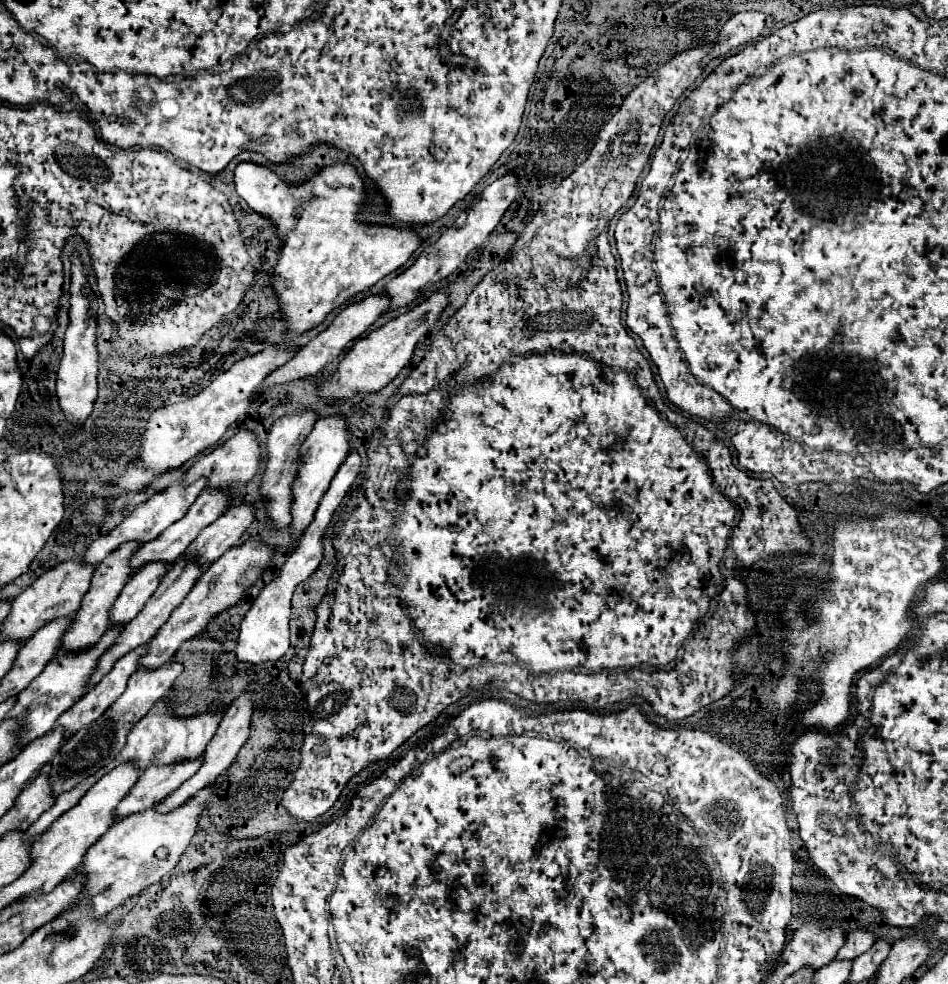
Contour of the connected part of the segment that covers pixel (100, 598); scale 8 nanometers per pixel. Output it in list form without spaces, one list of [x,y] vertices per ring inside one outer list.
[[[125,542],[119,548],[115,548],[101,564],[95,566],[91,588],[85,594],[85,598],[81,602],[81,608],[77,610],[77,614],[73,618],[73,626],[63,636],[61,652],[67,652],[69,648],[89,648],[89,644],[93,644],[93,640],[97,640],[97,636],[101,636],[101,632],[105,632],[105,628],[109,628],[109,612],[111,612],[115,600],[119,598],[121,590],[129,582],[131,574],[133,574],[131,558],[139,548],[141,548],[141,542]]]

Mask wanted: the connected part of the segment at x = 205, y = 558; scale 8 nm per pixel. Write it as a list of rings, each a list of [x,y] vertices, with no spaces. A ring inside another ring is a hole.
[[[239,502],[231,506],[229,512],[225,512],[225,516],[217,518],[205,528],[205,532],[197,536],[197,540],[193,540],[193,544],[187,548],[187,552],[183,552],[183,556],[197,556],[201,564],[217,560],[243,536],[243,532],[253,524],[253,520],[253,504]]]

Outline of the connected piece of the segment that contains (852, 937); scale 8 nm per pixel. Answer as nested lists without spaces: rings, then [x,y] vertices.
[[[857,928],[857,930],[849,932],[849,936],[847,936],[845,944],[841,946],[837,958],[849,958],[849,960],[853,960],[853,958],[861,956],[873,942],[875,942],[875,934],[873,932],[869,932],[865,928]]]

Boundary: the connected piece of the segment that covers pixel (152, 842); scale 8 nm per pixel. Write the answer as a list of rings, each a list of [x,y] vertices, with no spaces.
[[[219,782],[201,788],[201,792],[197,792],[185,804],[171,812],[159,812],[153,806],[117,820],[113,828],[89,848],[81,868],[75,870],[89,874],[89,882],[85,884],[85,892],[81,892],[81,896],[91,896],[95,916],[113,912],[143,888],[159,882],[169,870],[173,870],[191,838],[195,836],[199,818],[207,810],[207,802],[217,794]]]

